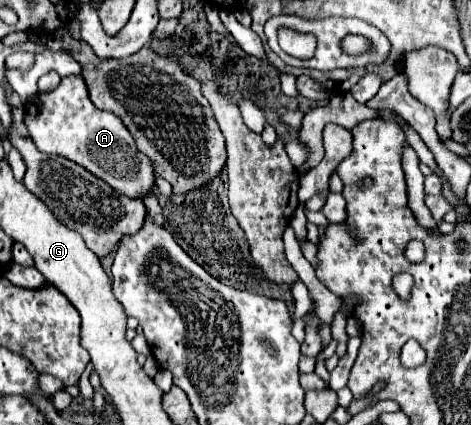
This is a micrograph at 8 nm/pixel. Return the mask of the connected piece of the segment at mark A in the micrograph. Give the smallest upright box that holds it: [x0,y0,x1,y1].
[23,75,155,197]

